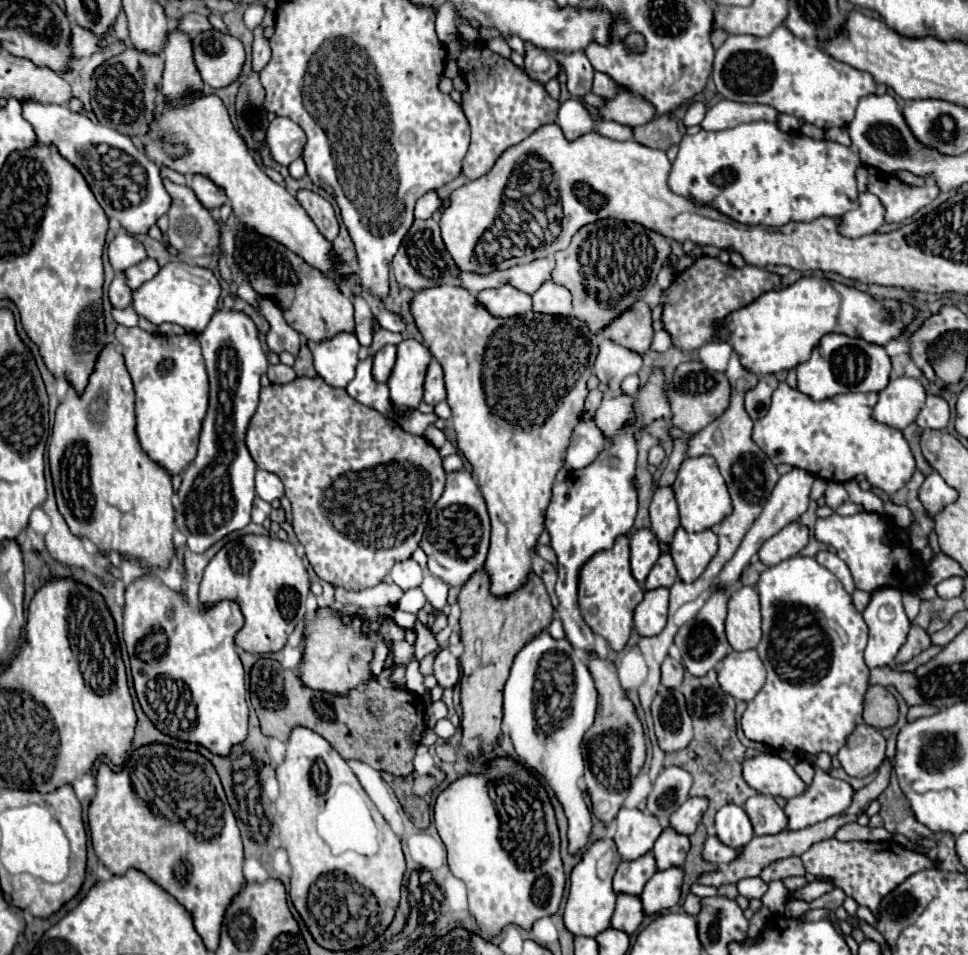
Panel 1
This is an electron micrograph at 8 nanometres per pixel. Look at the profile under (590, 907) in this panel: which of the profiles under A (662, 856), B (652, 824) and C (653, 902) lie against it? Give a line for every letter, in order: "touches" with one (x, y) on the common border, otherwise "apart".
A: apart
B: touches (616, 848)
C: apart

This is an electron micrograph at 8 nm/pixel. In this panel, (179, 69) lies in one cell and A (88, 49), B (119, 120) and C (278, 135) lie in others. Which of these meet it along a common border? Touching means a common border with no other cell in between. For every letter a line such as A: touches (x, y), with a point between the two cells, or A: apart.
A: apart
B: touches (163, 68)
C: apart

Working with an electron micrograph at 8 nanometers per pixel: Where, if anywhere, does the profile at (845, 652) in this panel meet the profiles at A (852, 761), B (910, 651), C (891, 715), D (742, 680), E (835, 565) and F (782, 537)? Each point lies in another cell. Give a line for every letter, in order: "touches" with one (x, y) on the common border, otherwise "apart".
A: touches (847, 737)
B: apart
C: touches (862, 705)
D: touches (766, 674)
E: touches (832, 573)
F: touches (784, 559)

